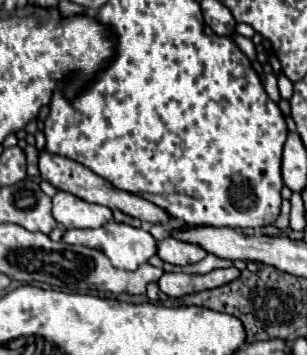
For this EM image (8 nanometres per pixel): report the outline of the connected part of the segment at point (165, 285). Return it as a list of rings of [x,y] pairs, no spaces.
[[[175,272],[163,274],[163,278],[159,280],[159,288],[171,298],[181,298],[181,296],[195,292],[193,276],[191,274],[175,274]]]

